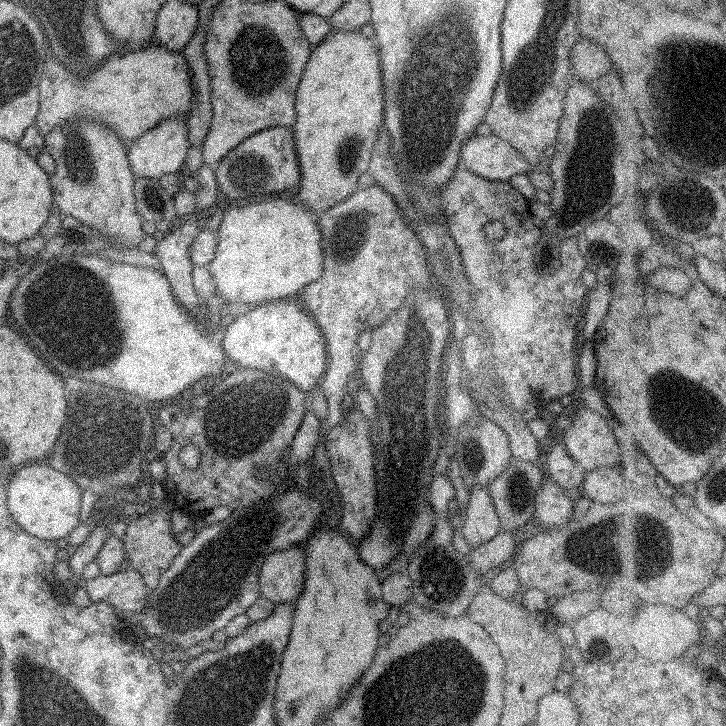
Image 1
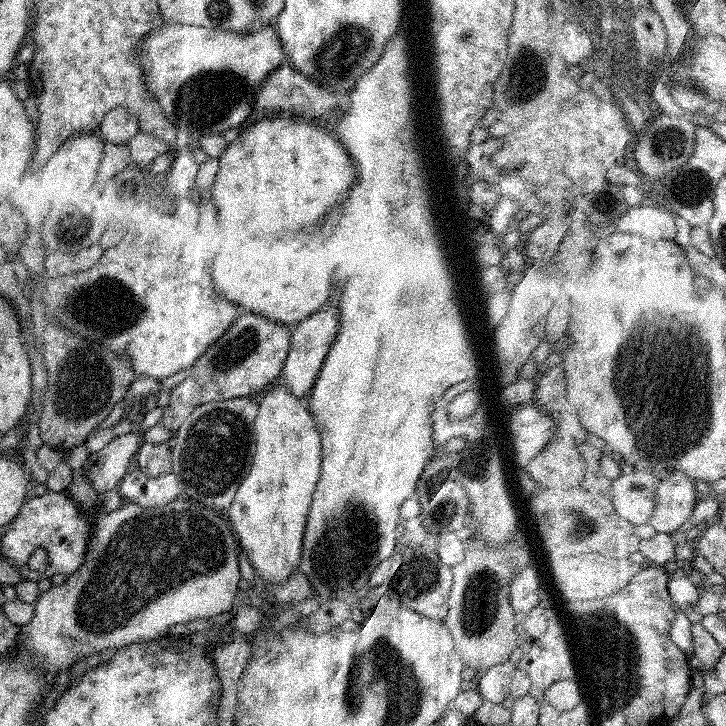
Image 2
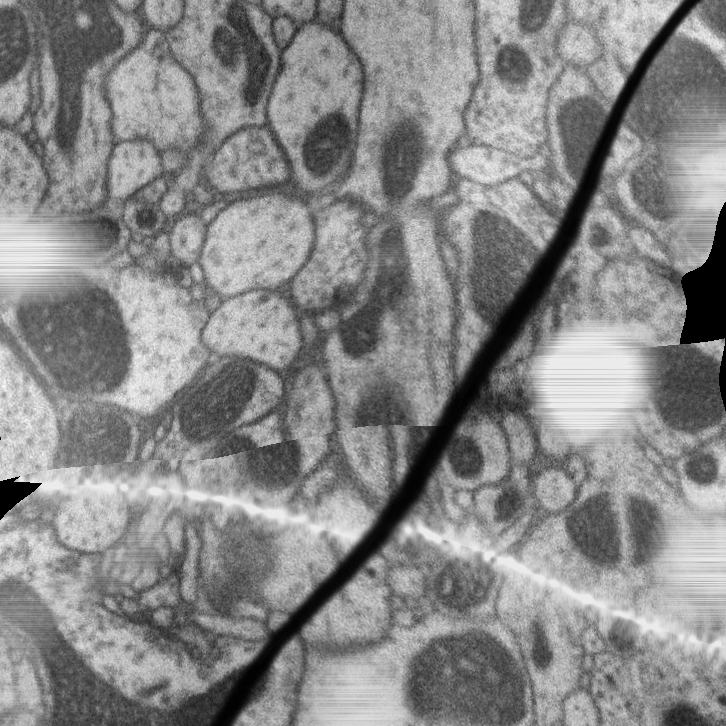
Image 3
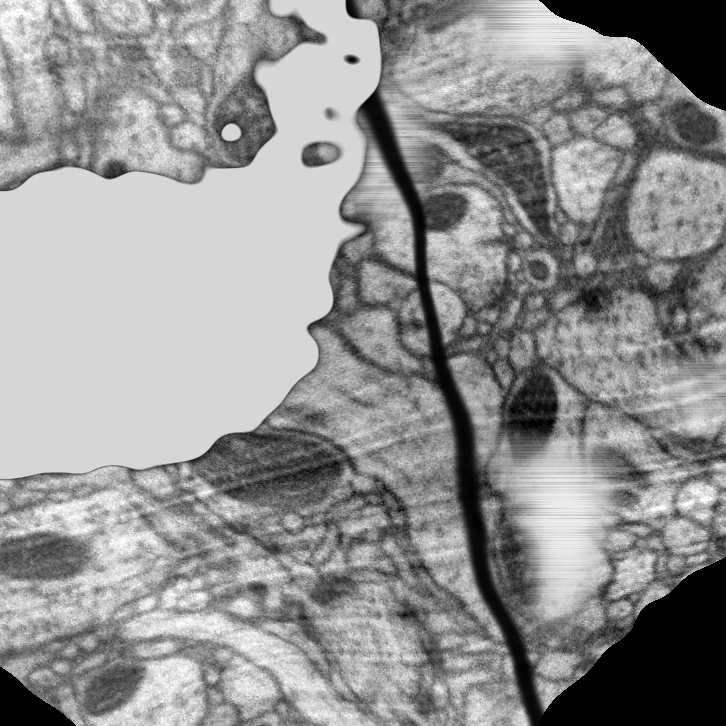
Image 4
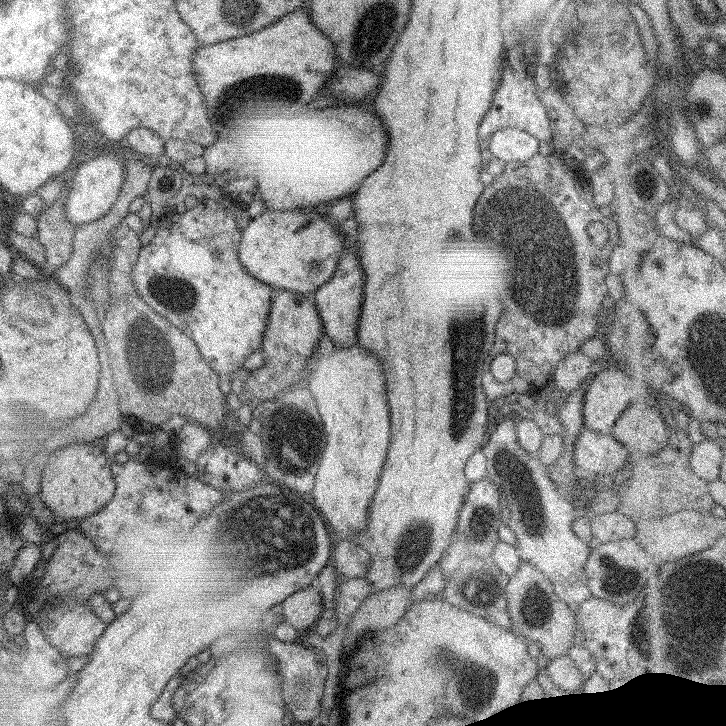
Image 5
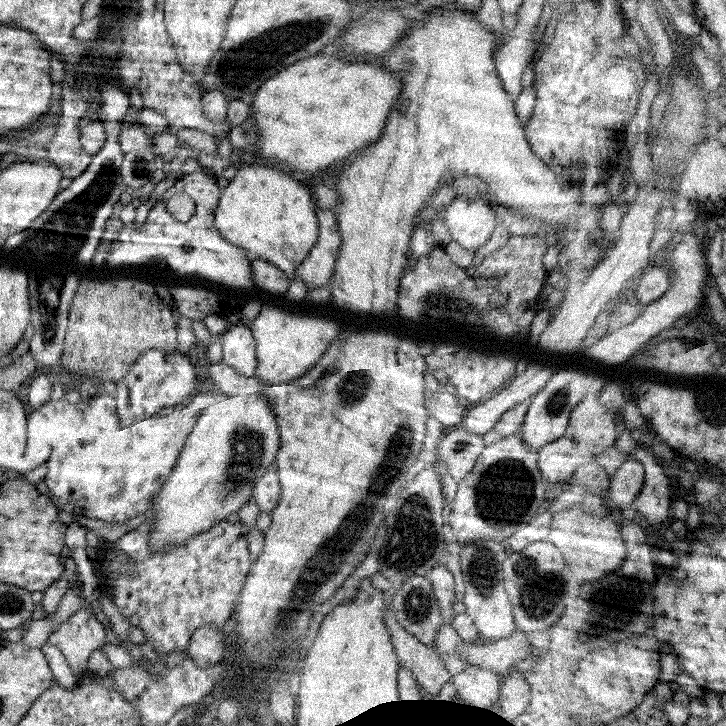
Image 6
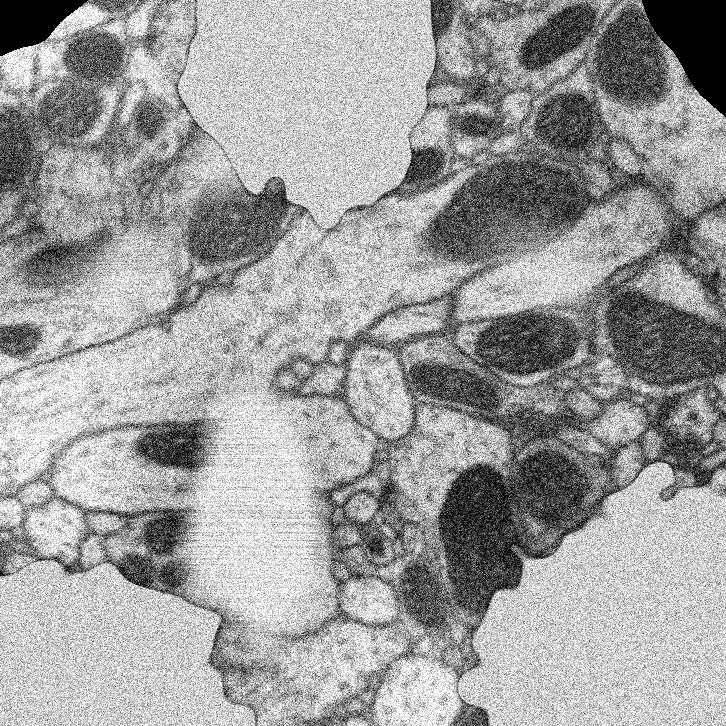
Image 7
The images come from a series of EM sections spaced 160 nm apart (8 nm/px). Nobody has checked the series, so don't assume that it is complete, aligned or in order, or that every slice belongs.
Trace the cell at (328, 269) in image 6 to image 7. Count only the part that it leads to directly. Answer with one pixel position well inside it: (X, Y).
(419, 320)

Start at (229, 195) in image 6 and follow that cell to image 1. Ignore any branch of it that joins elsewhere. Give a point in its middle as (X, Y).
(279, 338)

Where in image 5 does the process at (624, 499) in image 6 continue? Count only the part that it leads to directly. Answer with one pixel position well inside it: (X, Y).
(709, 456)

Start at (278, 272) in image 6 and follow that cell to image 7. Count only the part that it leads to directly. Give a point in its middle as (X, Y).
(440, 374)

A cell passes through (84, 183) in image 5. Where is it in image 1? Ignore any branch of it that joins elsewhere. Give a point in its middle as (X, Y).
(163, 151)

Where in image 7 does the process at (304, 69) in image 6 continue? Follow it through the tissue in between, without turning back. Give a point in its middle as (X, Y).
(319, 443)

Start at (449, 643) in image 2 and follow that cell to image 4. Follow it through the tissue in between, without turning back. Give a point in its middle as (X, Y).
(17, 8)

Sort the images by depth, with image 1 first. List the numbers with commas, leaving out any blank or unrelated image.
1, 3, 7, 2, 5, 4, 6

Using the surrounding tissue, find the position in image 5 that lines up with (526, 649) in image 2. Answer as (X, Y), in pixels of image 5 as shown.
(587, 637)

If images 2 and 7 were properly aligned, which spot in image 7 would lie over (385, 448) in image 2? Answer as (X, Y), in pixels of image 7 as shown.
(414, 224)

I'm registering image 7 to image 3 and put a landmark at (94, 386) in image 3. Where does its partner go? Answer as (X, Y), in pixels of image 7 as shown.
(517, 515)

